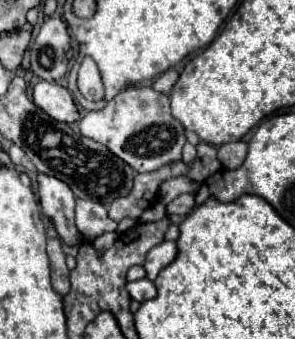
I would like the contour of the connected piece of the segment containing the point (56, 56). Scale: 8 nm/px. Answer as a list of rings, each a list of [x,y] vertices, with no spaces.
[[[48,17],[34,43],[32,43],[32,49],[30,49],[30,67],[32,71],[40,77],[40,79],[46,79],[46,81],[58,81],[66,75],[66,69],[68,69],[68,59],[66,59],[66,53],[70,49],[70,35],[68,35],[68,27],[66,23],[60,19],[60,17]]]

